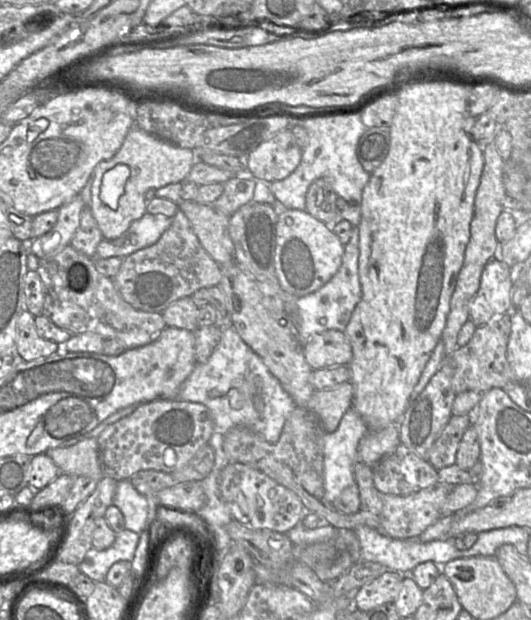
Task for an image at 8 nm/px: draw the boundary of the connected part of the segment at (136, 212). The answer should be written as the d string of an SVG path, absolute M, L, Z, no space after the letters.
M134 125L119 151L110 160L100 162L93 171L90 209L103 238L107 240L119 238L133 221L140 219L147 212L146 192L171 183L183 182L195 161L195 153L192 149L171 144Z

